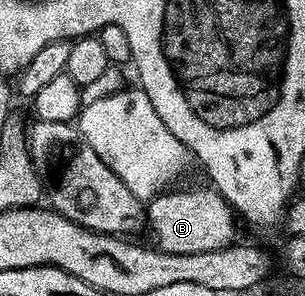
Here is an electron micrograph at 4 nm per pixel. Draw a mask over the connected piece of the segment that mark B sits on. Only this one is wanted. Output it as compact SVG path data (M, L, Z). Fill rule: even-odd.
M211 187L184 189L181 193L165 191L147 202L147 228L152 228L155 248L178 255L218 251L233 244L236 237L237 214L221 193Z

